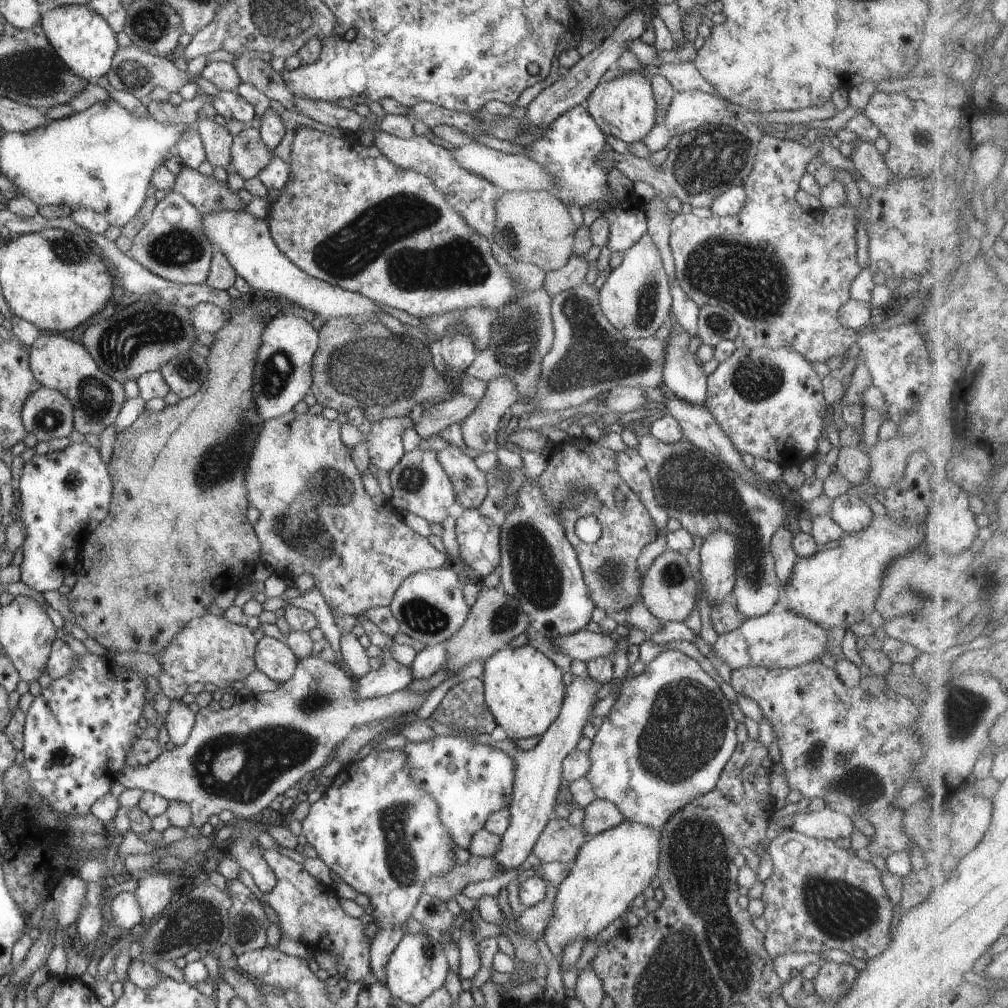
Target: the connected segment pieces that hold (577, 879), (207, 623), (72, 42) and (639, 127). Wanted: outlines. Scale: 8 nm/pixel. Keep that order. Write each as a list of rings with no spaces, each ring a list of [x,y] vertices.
[[[624,819],[579,848],[569,875],[557,886],[554,916],[542,936],[553,956],[561,959],[569,942],[590,940],[624,915],[658,872],[660,837],[653,828]]]
[[[210,613],[193,618],[172,637],[159,656],[155,656],[162,667],[157,678],[160,690],[170,699],[181,699],[196,682],[214,684],[222,691],[231,691],[236,680],[243,680],[257,670],[256,644],[253,630],[247,626],[234,624]]]
[[[56,5],[41,16],[39,24],[45,28],[54,52],[76,75],[96,83],[98,78],[112,70],[113,56],[120,46],[114,28],[100,13],[87,5]]]
[[[639,71],[624,73],[609,81],[601,82],[584,102],[588,114],[594,119],[605,136],[615,136],[628,145],[642,140],[656,121],[656,100],[652,93],[650,75]]]

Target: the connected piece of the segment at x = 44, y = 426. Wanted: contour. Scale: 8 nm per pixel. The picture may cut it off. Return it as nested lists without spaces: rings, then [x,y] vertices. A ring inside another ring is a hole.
[[[42,386],[29,396],[21,419],[27,433],[34,434],[38,443],[67,437],[75,430],[71,402],[63,394]]]

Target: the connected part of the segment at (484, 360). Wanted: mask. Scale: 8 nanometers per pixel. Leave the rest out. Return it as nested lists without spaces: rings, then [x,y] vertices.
[[[543,289],[522,291],[515,301],[501,309],[496,309],[505,319],[502,330],[491,336],[490,344],[479,352],[477,359],[467,368],[465,375],[490,382],[496,377],[506,377],[513,381],[521,401],[529,401],[535,396],[541,377],[541,362],[552,348],[555,337],[551,317],[551,296]]]

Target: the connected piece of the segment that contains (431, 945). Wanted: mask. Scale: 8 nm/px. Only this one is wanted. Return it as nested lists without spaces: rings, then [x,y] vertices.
[[[415,927],[412,933],[404,935],[404,938],[396,945],[387,960],[385,985],[396,1000],[408,1002],[412,1007],[419,1004],[444,985],[450,965],[444,955],[444,939],[433,935],[428,930],[424,932]]]

